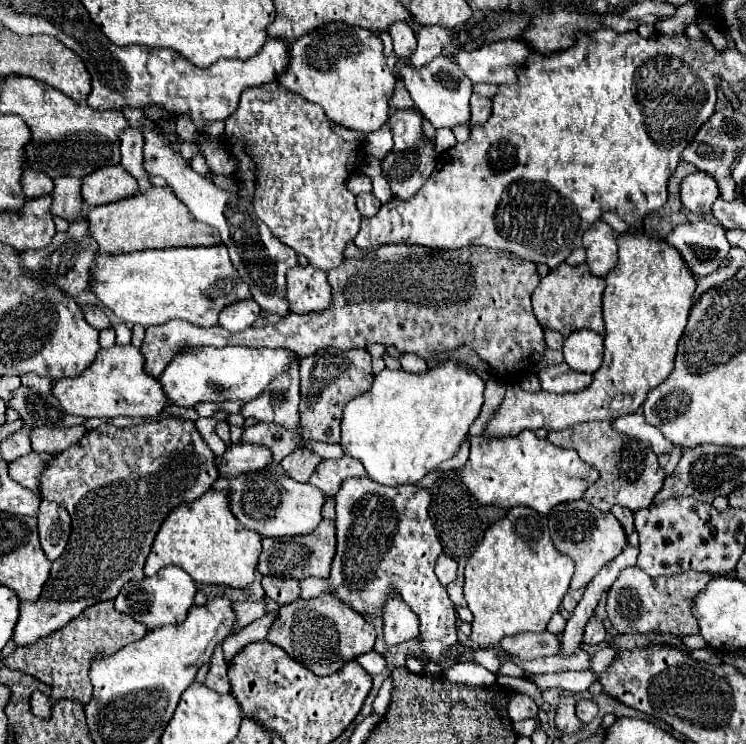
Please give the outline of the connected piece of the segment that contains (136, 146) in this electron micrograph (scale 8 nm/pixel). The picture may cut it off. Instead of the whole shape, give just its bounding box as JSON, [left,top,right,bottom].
[120,128,150,178]

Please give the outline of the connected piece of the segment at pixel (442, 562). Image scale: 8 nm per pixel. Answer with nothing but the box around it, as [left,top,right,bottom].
[436,552,456,586]

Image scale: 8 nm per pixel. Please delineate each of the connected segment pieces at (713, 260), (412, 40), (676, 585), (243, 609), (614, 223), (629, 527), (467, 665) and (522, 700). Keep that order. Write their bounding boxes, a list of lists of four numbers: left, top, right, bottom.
[[668,220,730,278],[388,22,416,58],[606,566,712,636],[232,600,264,634],[602,212,628,234],[610,506,634,536],[444,662,496,686],[508,694,538,722]]

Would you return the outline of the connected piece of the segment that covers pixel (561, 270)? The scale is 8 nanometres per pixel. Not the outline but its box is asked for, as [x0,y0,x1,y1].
[532,262,604,338]

